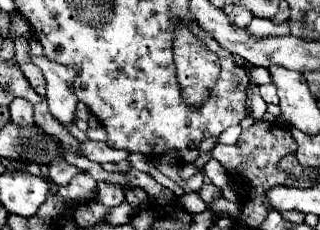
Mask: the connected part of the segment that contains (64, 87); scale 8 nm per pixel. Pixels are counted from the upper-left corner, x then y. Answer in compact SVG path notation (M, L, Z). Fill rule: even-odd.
M32 56L32 62L40 66L46 78L46 100L50 114L64 126L76 124L76 106L78 100L72 92L72 80L76 76L76 70L62 66L58 62L52 62L44 56L36 58Z

